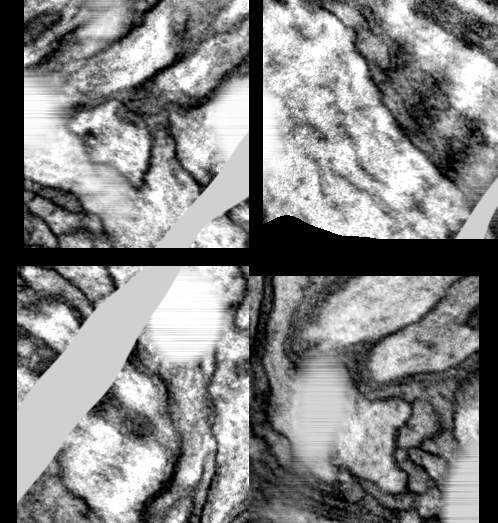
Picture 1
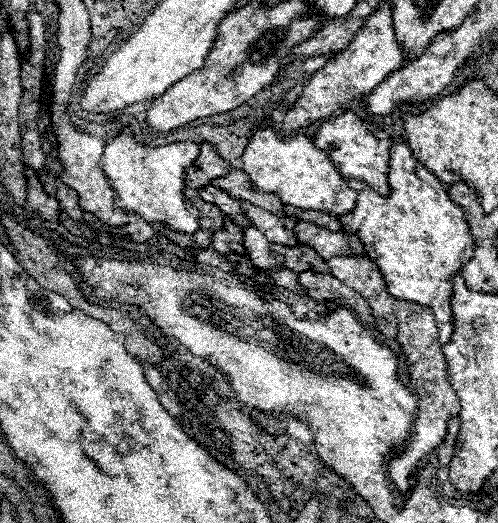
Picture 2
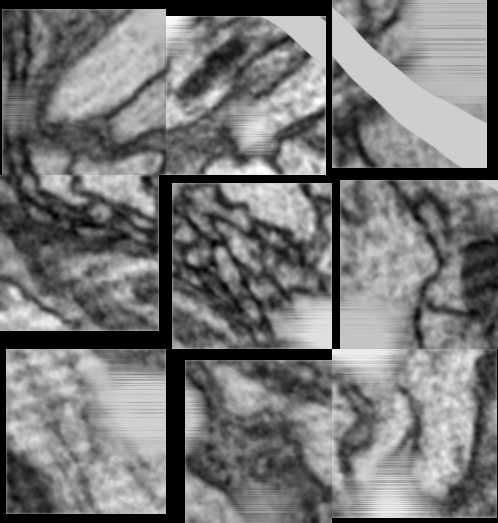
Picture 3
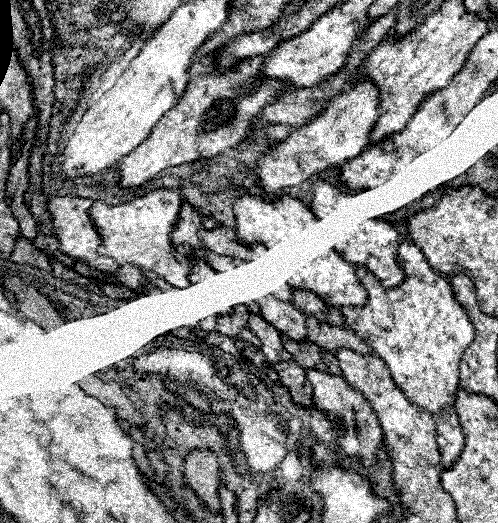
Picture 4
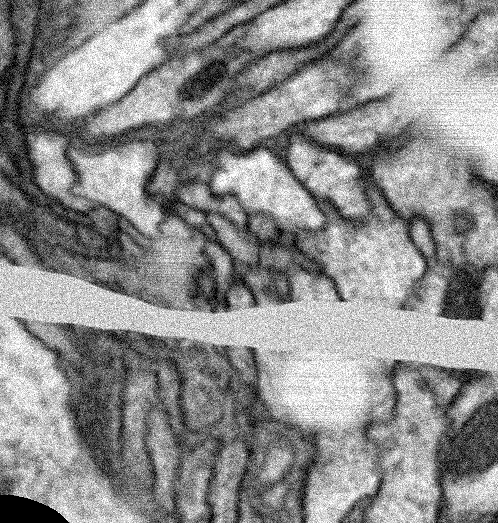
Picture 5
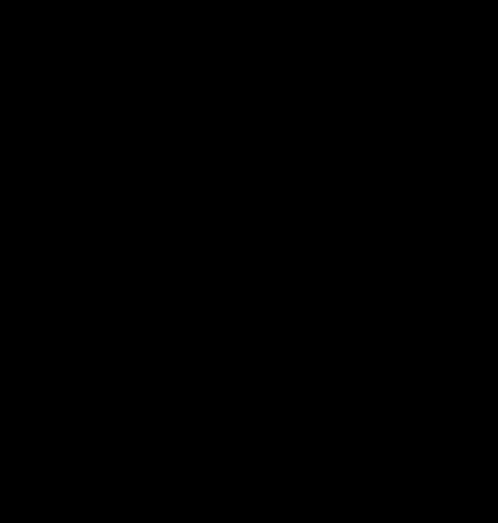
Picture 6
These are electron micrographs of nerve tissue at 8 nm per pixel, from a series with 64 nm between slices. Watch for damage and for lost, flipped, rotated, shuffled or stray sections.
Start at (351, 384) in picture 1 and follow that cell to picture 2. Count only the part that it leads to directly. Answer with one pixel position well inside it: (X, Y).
(148, 181)

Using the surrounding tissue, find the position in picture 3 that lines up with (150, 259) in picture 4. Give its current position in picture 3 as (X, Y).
(125, 193)

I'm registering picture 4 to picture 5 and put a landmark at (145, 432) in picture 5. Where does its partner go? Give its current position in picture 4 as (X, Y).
(208, 477)

